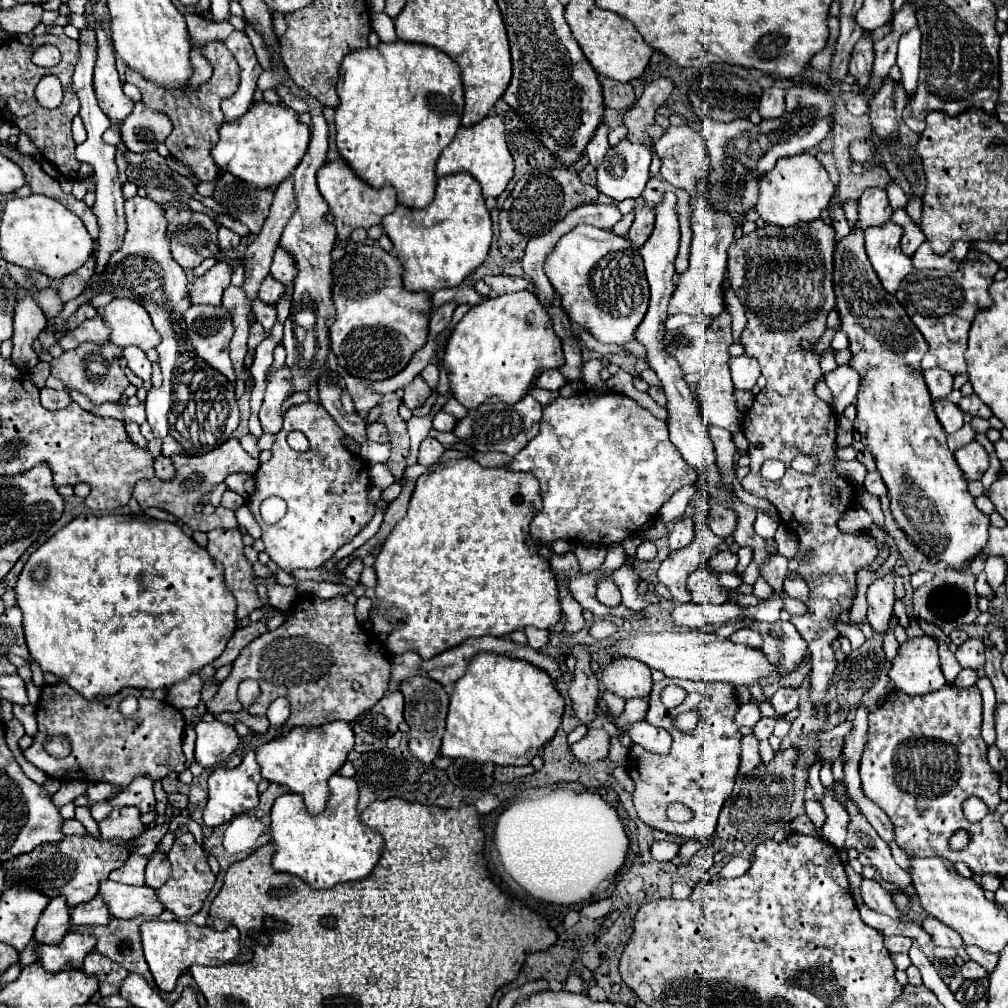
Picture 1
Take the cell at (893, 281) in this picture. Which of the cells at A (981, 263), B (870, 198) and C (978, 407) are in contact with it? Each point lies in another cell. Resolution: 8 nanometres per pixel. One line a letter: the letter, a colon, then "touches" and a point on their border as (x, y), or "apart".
A: touches (901, 281)
B: touches (881, 225)
C: apart

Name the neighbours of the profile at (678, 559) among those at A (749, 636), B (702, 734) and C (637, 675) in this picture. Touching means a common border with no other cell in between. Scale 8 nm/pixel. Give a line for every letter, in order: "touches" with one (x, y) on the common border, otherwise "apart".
A: apart
B: apart
C: apart

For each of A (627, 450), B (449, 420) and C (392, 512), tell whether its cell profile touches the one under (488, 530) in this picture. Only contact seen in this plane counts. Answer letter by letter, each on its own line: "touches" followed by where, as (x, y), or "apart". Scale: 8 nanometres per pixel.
A: touches (541, 498)
B: apart
C: touches (404, 516)

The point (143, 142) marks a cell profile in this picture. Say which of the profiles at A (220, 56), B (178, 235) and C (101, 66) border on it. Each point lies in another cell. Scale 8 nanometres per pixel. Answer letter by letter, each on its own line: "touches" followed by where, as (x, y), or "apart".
A: touches (162, 113)
B: apart
C: touches (128, 114)

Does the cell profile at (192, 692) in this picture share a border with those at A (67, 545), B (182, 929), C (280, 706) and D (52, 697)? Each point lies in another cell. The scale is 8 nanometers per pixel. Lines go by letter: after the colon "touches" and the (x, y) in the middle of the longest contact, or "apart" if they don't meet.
A: touches (181, 681)
B: apart
C: apart
D: touches (173, 705)

